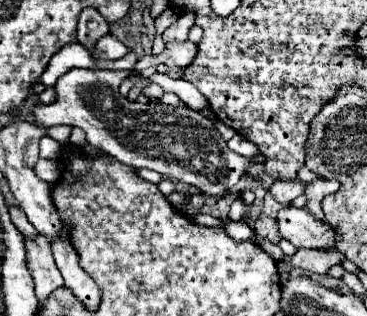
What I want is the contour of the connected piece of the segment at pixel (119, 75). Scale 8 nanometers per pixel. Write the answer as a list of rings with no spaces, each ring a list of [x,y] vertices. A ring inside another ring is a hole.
[[[70,69],[54,85],[56,101],[48,105],[36,103],[32,107],[36,125],[42,129],[56,125],[80,127],[92,147],[106,151],[124,165],[134,169],[154,169],[164,177],[190,183],[214,197],[224,195],[230,189],[230,183],[226,181],[238,181],[250,163],[230,151],[214,123],[200,113],[164,103],[130,103],[118,91],[124,77],[128,77],[128,71]]]

